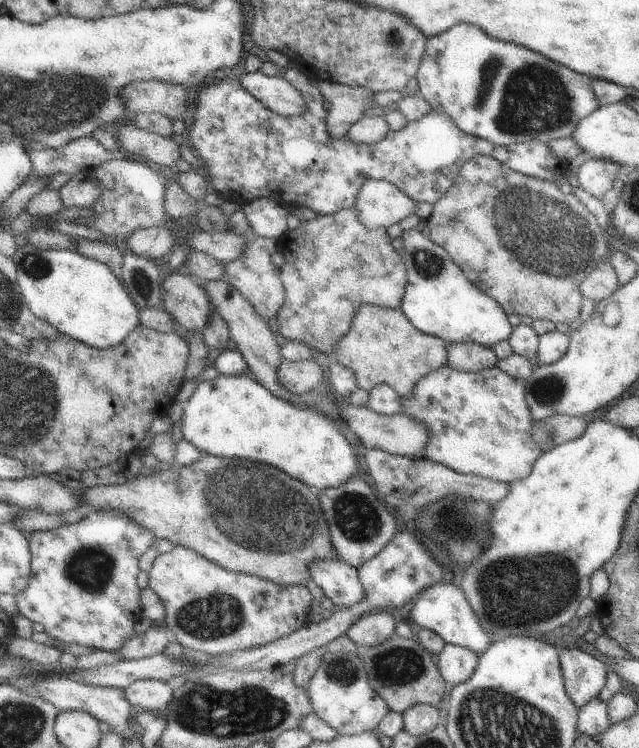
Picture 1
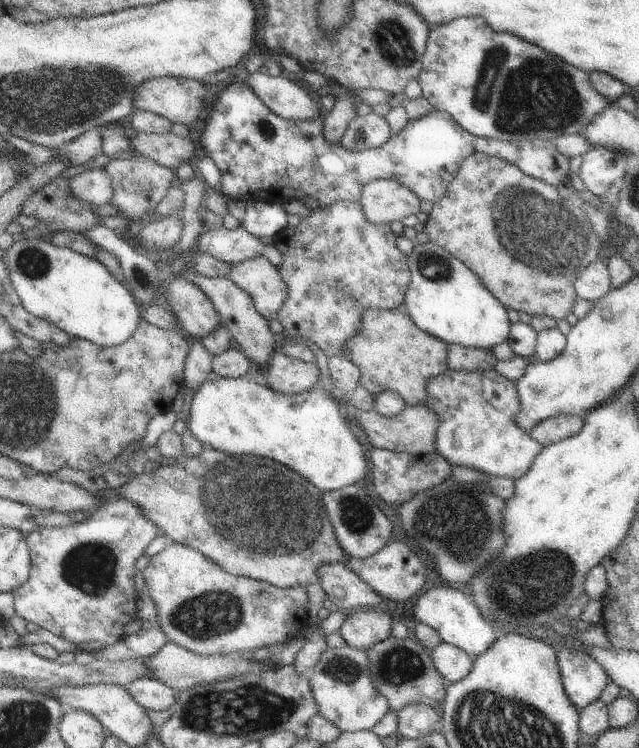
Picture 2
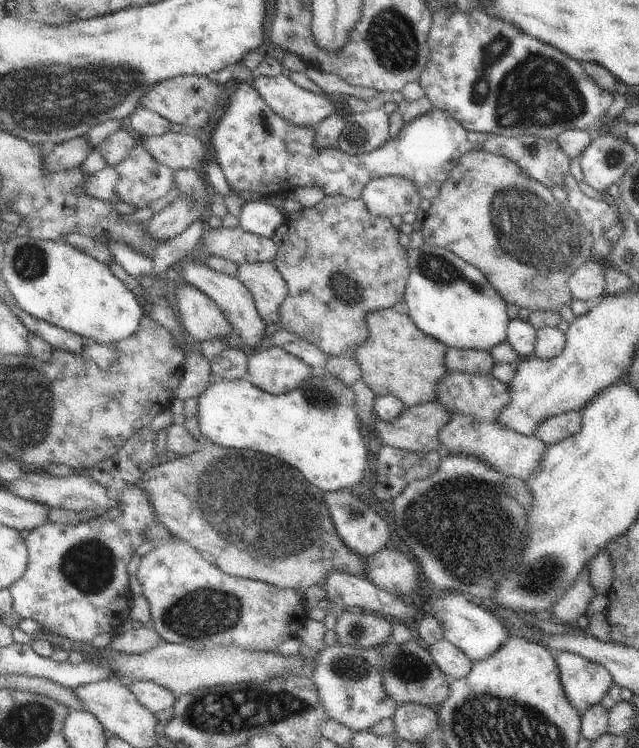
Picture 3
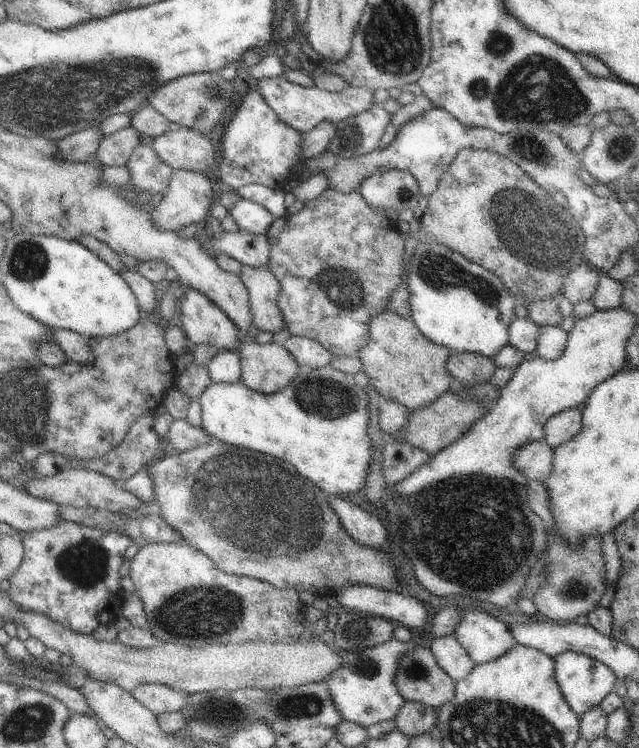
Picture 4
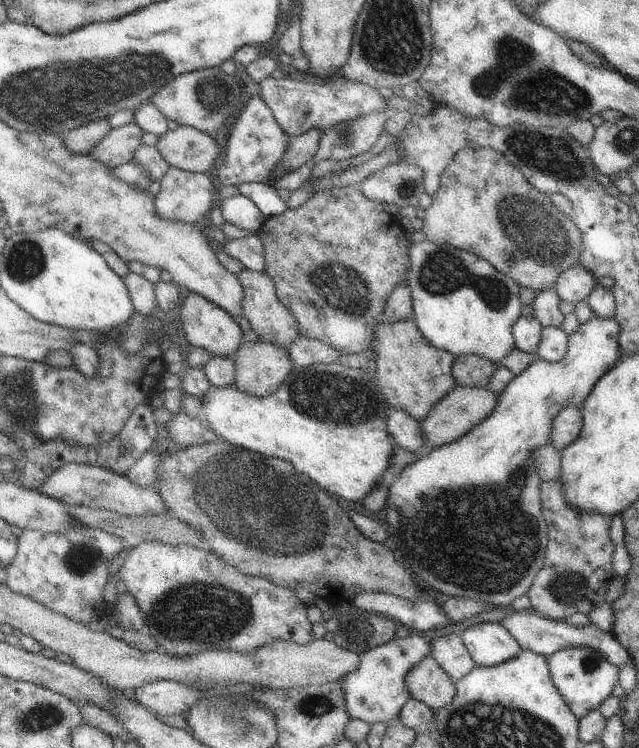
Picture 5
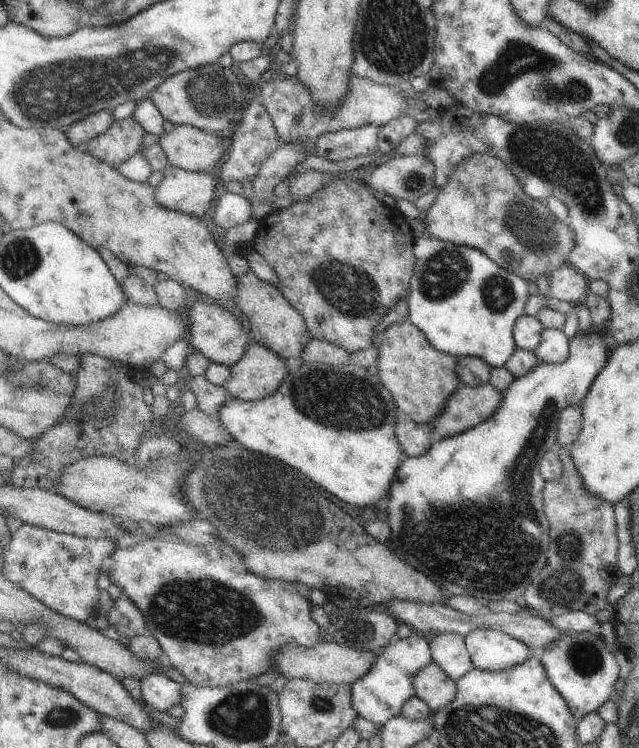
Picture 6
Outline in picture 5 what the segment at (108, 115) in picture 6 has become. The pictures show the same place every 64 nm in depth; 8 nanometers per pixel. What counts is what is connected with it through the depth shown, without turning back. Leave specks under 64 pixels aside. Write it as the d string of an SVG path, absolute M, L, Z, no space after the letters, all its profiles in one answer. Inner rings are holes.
M111 118L101 119L69 131L63 137L63 144L71 153L89 155L94 146L112 129L110 120Z

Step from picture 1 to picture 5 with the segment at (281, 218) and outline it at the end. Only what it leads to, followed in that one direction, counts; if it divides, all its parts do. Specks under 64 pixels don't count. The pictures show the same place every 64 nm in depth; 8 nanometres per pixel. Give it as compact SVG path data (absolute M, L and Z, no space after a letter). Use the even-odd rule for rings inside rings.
M240 194L219 202L219 205L222 206L221 212L226 223L236 225L240 229L249 229L255 233L261 230L268 218L250 198Z

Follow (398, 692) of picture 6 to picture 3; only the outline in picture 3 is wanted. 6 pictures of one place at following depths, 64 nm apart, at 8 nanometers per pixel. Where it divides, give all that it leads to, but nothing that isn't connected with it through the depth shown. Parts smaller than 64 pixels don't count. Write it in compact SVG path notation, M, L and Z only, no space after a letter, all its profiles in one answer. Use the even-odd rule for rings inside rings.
M326 646L318 658L312 680L329 718L356 732L362 732L369 731L386 718L394 717L399 704L383 687L383 659L378 648Z

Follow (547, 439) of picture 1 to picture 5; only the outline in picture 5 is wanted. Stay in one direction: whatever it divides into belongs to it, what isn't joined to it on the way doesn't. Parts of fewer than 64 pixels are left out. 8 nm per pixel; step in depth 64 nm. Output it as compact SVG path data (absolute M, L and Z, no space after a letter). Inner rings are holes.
M568 406L553 421L553 426L550 430L551 446L558 453L561 453L578 439L582 428L583 417L580 408Z

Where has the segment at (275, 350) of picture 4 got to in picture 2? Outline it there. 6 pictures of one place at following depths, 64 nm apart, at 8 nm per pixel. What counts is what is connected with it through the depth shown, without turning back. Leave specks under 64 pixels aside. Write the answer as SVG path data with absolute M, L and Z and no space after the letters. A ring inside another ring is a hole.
M282 351L270 358L268 368L259 372L266 380L266 386L282 394L300 394L320 383L317 362L306 362L290 358Z

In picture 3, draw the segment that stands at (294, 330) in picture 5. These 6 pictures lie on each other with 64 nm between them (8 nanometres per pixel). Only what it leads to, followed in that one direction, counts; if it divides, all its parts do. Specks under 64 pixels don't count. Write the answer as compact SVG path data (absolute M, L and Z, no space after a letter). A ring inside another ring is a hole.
M272 262L242 264L236 277L252 294L257 314L266 326L280 323L278 310L286 299L287 289Z

